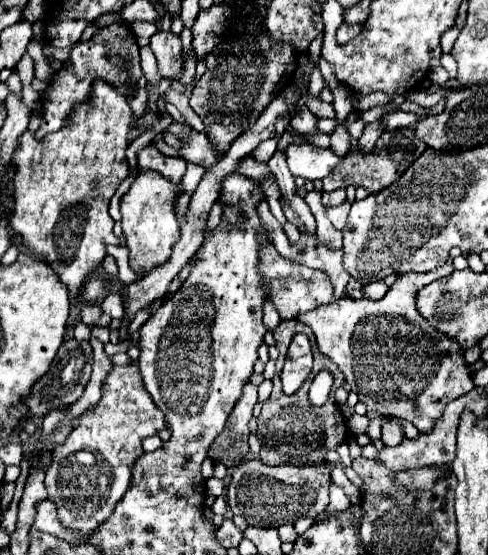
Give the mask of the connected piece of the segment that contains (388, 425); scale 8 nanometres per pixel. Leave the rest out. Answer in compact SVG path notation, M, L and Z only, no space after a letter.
M383 419L383 429L381 429L381 439L383 439L383 443L385 445L389 445L389 447L395 447L395 445L399 445L403 439L405 439L405 435L403 435L403 429L401 429L401 421L403 419Z

